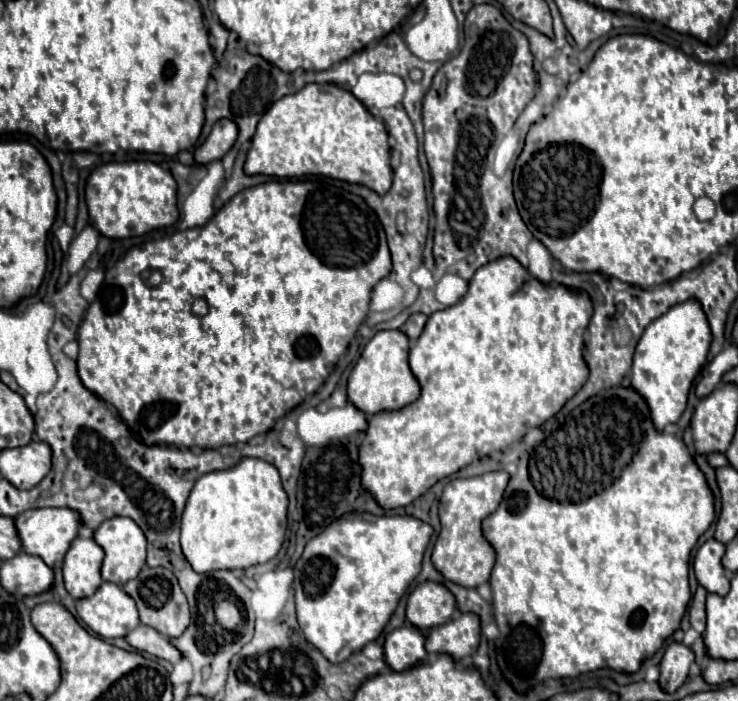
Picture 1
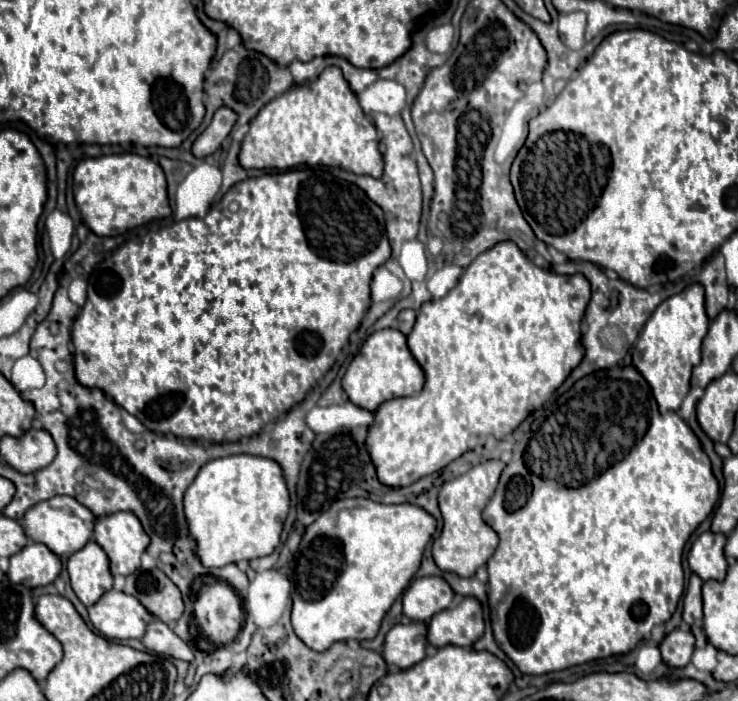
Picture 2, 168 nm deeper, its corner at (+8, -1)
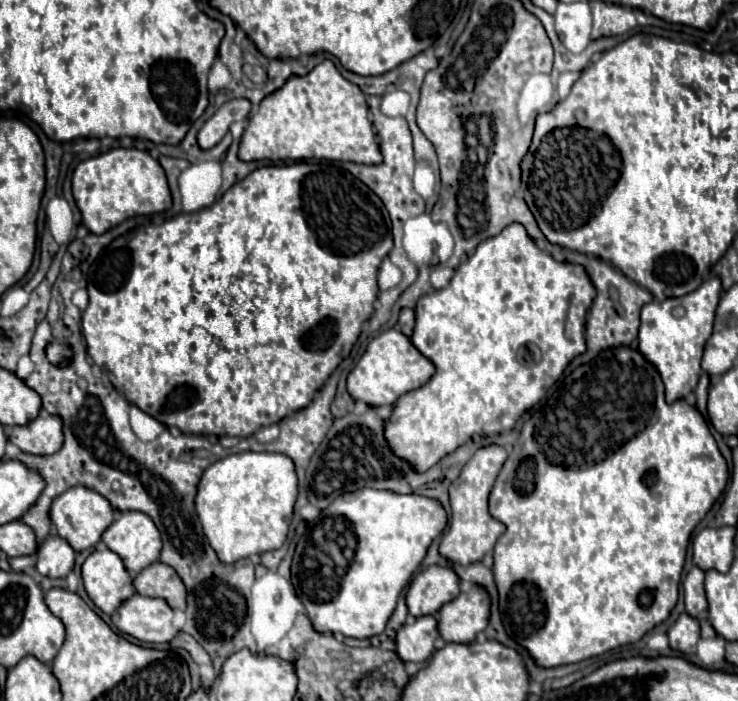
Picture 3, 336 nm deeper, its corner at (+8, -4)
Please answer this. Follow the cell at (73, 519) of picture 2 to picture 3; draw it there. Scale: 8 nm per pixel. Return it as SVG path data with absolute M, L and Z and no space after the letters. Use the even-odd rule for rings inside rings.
M76 486L76 488L70 488L68 492L60 494L60 498L56 498L52 502L52 510L50 510L50 518L52 518L56 534L60 538L64 538L76 552L82 552L86 548L96 546L100 542L102 532L114 520L114 514L116 512L108 504L106 498L102 498L100 494L96 494L94 490L88 490L84 486Z

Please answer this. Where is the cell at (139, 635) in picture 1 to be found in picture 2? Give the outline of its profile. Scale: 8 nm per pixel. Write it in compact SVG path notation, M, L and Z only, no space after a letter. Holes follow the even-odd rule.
M156 619L148 625L148 631L142 637L142 643L158 655L176 657L176 659L184 659L184 661L194 661L192 649L160 619Z

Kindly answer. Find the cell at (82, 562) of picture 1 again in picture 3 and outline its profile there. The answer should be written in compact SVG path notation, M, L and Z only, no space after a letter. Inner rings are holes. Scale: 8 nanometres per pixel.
M108 548L94 550L82 564L82 582L88 598L106 614L112 614L134 594L132 578L118 554Z

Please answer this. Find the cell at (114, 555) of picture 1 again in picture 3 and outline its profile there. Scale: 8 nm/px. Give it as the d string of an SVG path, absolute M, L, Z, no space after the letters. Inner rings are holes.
M120 512L104 530L102 542L122 558L130 574L156 562L162 548L160 532L144 512Z

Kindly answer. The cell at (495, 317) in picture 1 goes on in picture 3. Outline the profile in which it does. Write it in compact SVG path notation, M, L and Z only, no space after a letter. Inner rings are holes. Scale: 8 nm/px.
M510 224L498 236L480 242L476 252L464 264L460 264L456 268L456 272L454 272L454 276L446 288L428 292L418 300L412 344L418 348L420 354L424 354L436 366L436 374L422 388L406 392L394 402L392 416L386 420L386 426L384 426L384 438L388 438L388 446L392 446L392 454L396 454L396 458L404 458L404 462L412 462L412 466L416 466L416 470L430 470L436 462L440 462L440 458L452 454L452 450L460 448L474 434L484 432L488 436L488 434L512 430L514 424L518 422L518 418L544 398L548 388L562 376L562 370L566 370L566 366L572 362L572 358L586 352L584 322L586 322L586 310L590 308L592 300L594 300L594 286L592 286L586 270L580 264L556 262L552 256L544 254L534 244L534 240L526 234L522 224Z

